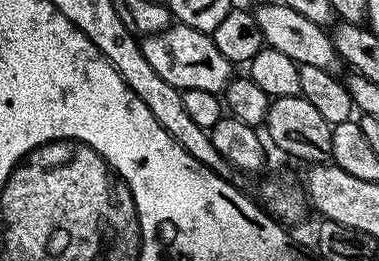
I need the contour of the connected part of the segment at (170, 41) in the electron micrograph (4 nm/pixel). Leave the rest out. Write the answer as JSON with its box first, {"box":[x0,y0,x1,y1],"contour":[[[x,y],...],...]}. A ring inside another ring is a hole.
{"box":[140,23,234,94],"contour":[[[173,23],[172,27],[158,34],[143,37],[140,49],[142,54],[146,54],[146,62],[150,62],[150,66],[154,66],[155,72],[162,77],[162,82],[170,82],[170,86],[181,90],[206,90],[220,94],[234,75],[234,66],[222,58],[211,35],[185,24]]]}

